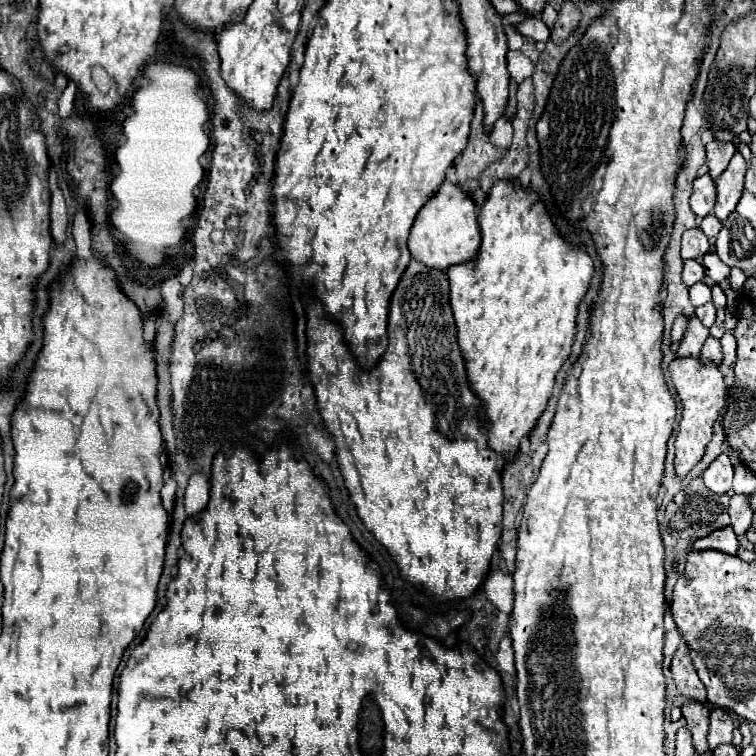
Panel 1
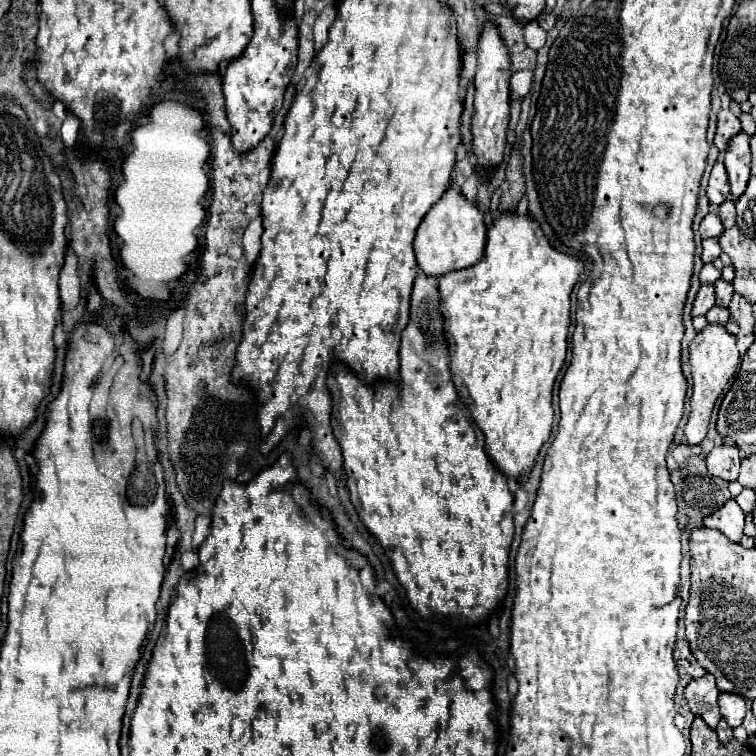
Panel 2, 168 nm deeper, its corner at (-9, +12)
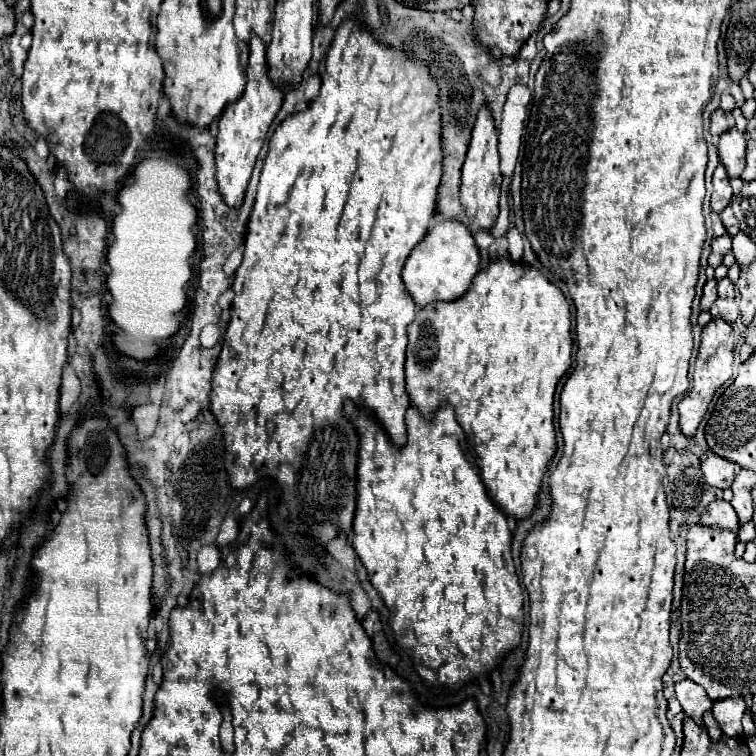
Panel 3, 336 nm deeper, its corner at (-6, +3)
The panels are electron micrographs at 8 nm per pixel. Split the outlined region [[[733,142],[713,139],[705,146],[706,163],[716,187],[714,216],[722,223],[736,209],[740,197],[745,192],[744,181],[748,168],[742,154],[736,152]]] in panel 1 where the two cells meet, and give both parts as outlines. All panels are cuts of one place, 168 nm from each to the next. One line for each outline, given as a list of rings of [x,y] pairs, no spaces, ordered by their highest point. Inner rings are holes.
[[[713,139],[705,146],[706,163],[711,178],[716,180],[730,163],[730,159],[736,154],[736,148],[733,142],[723,142]]]
[[[738,151],[730,159],[728,168],[714,180],[717,194],[713,214],[722,223],[728,219],[728,215],[734,212],[740,197],[745,192],[744,181],[747,168],[748,163]]]

